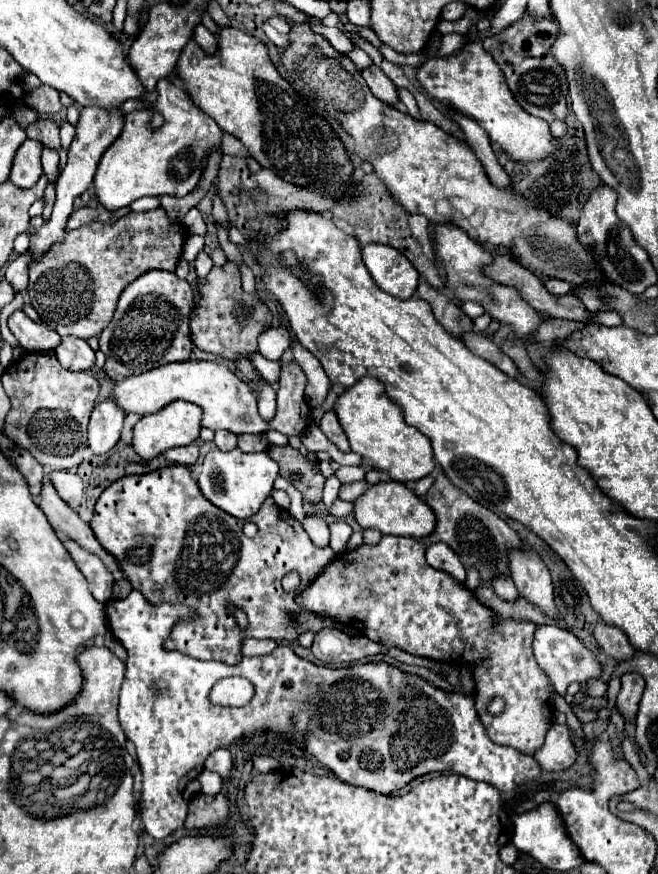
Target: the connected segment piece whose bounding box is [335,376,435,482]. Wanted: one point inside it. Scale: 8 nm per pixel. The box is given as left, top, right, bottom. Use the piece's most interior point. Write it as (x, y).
(375, 426)

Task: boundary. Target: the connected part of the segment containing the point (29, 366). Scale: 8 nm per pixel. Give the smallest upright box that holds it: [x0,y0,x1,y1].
[3,350,99,470]

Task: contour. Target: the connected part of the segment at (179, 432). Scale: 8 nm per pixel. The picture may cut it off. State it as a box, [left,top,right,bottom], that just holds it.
[131,402,201,460]

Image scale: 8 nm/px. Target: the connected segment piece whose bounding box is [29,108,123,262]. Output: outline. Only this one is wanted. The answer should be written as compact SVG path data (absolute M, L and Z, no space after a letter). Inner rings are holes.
M83 108L81 116L79 116L79 124L77 124L77 136L69 148L69 160L63 168L63 172L57 178L55 190L57 190L57 200L53 206L53 214L49 218L49 222L45 222L41 228L37 228L31 236L31 244L29 244L29 252L31 252L31 260L41 260L45 256L45 252L49 252L49 248L61 240L65 240L67 232L67 220L73 212L75 200L77 196L81 196L91 184L93 184L93 176L95 176L95 168L99 164L99 158L103 156L103 152L113 144L113 140L119 136L123 128L123 116L119 114L119 110L101 110L101 108Z

